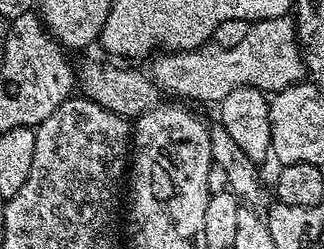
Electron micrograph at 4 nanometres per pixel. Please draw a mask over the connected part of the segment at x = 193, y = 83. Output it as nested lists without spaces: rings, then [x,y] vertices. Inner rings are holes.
[[[291,16],[259,19],[258,22],[251,25],[245,40],[241,40],[241,44],[228,50],[224,50],[222,46],[204,44],[197,50],[159,52],[150,59],[150,62],[151,79],[159,85],[160,91],[167,92],[169,90],[181,97],[178,98],[181,100],[192,98],[195,102],[211,102],[211,104],[218,104],[222,98],[229,96],[231,90],[242,86],[258,86],[260,90],[272,95],[290,86],[296,86],[298,82],[302,82],[308,77],[307,63],[303,61],[303,48],[299,44],[299,33],[295,27],[294,17]]]

